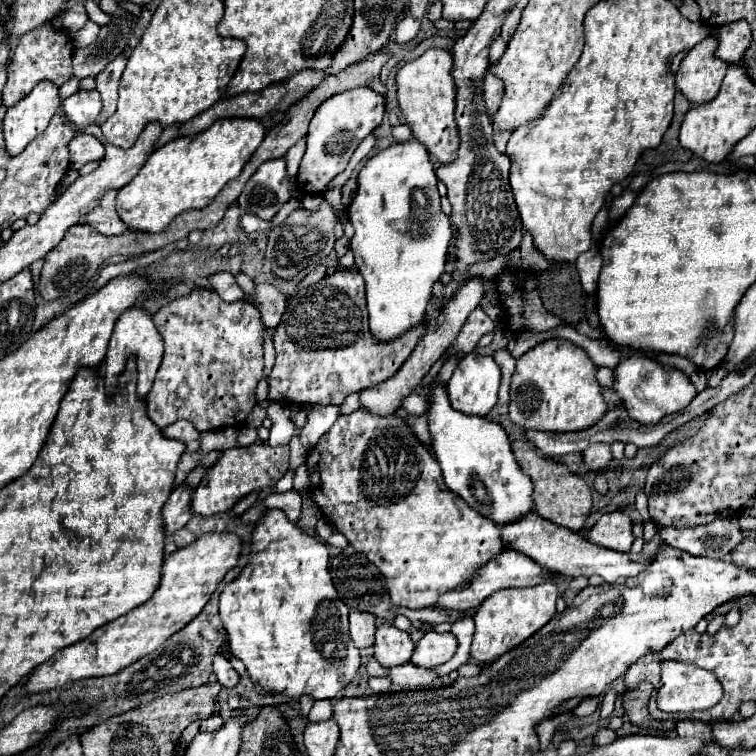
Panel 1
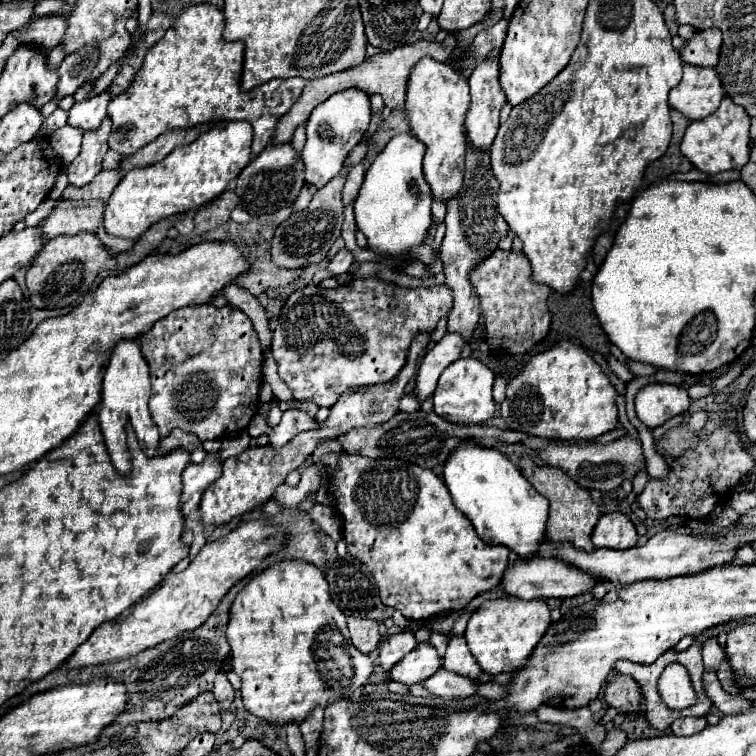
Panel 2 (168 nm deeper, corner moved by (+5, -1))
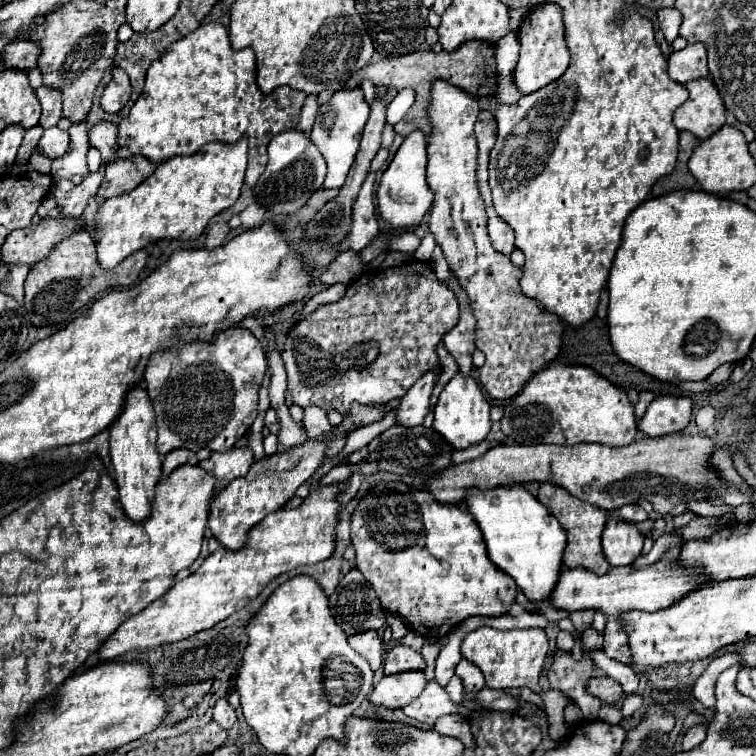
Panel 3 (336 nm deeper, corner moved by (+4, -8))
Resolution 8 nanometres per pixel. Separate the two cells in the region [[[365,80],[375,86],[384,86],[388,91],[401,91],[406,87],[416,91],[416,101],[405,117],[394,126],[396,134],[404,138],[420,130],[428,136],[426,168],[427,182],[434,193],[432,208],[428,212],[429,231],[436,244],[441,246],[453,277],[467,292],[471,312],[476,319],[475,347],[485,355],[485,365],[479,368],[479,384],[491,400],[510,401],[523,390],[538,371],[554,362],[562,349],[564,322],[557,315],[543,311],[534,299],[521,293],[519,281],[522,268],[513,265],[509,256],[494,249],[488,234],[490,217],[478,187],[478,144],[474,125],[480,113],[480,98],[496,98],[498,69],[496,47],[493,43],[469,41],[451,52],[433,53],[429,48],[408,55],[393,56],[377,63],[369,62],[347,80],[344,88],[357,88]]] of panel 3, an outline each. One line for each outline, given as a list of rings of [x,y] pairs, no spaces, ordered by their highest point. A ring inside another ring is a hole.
[[[474,40],[451,52],[443,50],[441,53],[433,53],[429,48],[426,48],[422,51],[408,53],[408,55],[383,59],[383,61],[377,61],[377,63],[369,62],[357,71],[356,75],[347,80],[344,88],[357,88],[365,80],[371,81],[375,86],[384,86],[388,91],[401,91],[406,87],[413,88],[416,91],[416,101],[405,114],[405,117],[394,126],[394,131],[404,138],[415,130],[423,131],[425,135],[429,136],[433,132],[433,124],[430,123],[428,107],[433,82],[438,79],[462,89],[476,100],[485,97],[496,98],[498,69],[495,44]]]
[[[442,81],[433,82],[428,115],[433,124],[433,132],[428,136],[426,168],[427,182],[434,193],[432,208],[428,212],[429,231],[436,244],[441,246],[453,277],[467,292],[471,312],[476,319],[475,347],[485,355],[485,365],[479,368],[479,384],[491,400],[510,401],[523,390],[538,371],[554,362],[562,349],[564,322],[557,315],[543,311],[534,299],[521,293],[519,281],[522,268],[513,265],[509,256],[494,249],[488,234],[490,217],[478,187],[478,144],[474,125],[478,119],[480,107],[478,100]]]

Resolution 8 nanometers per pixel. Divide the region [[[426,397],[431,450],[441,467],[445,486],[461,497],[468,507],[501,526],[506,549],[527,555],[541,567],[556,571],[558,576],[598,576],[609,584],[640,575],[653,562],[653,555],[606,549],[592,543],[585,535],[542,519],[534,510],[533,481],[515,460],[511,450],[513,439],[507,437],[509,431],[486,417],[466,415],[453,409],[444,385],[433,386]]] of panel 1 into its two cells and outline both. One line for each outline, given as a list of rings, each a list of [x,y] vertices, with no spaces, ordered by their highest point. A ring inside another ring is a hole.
[[[444,385],[433,386],[427,397],[429,417],[428,425],[432,438],[432,453],[441,467],[445,486],[454,495],[461,497],[468,507],[478,511],[484,518],[500,526],[508,525],[522,519],[534,511],[534,485],[531,476],[527,475],[517,464],[513,454],[512,437],[507,437],[507,429],[486,417],[466,415],[451,407]]]
[[[535,510],[524,518],[518,519],[517,522],[501,526],[501,534],[506,549],[513,549],[522,555],[527,555],[534,563],[541,564],[541,567],[556,571],[558,576],[569,578],[598,576],[609,584],[615,584],[621,579],[640,575],[654,559],[653,555],[647,555],[647,553],[621,553],[596,545],[585,535],[565,527],[558,527],[551,521],[542,519]]]

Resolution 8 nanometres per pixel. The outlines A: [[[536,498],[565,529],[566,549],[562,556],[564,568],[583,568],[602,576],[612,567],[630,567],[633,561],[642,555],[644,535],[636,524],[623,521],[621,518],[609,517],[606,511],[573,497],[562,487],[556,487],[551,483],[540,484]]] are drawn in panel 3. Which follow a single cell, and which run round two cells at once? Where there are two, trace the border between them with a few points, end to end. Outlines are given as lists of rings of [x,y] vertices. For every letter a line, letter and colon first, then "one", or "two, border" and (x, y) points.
A: two, border (609, 517), (602, 528), (601, 548), (611, 567)

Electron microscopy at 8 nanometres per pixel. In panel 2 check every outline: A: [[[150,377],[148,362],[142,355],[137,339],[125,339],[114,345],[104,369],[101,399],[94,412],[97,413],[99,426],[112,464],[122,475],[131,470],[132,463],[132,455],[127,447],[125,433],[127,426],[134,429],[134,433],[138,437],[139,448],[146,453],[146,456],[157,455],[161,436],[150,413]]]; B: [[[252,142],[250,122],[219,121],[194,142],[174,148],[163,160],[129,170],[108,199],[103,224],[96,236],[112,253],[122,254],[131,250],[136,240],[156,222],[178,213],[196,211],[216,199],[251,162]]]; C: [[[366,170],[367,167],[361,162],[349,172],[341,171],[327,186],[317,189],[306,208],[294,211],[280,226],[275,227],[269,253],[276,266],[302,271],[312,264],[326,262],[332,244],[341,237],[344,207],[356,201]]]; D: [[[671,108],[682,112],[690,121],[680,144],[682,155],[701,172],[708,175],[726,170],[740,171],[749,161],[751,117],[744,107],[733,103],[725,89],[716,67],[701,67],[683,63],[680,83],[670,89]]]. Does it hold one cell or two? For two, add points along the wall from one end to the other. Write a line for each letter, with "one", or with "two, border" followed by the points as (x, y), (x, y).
A: one
B: two, border (103, 224), (105, 230), (112, 235), (136, 239)
C: two, border (347, 172), (341, 192), (341, 200), (344, 206)
D: two, border (724, 94), (717, 107), (709, 115), (691, 120)

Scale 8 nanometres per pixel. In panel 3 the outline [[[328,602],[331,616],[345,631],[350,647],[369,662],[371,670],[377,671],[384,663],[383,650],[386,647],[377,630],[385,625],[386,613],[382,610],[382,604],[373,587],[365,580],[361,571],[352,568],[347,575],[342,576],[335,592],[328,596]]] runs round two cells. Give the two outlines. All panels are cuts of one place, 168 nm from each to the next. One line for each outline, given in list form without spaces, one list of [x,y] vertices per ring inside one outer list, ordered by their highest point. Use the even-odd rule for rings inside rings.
[[[357,568],[342,576],[328,602],[331,616],[347,636],[379,630],[385,625],[386,613],[380,599]]]
[[[377,630],[365,631],[348,636],[348,643],[358,655],[369,662],[371,670],[377,671],[383,661],[383,650],[386,647]]]

